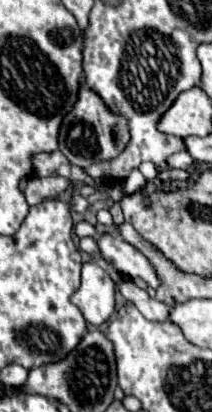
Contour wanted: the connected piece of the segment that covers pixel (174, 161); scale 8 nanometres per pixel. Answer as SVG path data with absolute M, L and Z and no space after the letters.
M186 151L178 152L171 155L167 159L167 162L170 167L176 167L178 169L186 170L190 169L194 163L193 159Z

